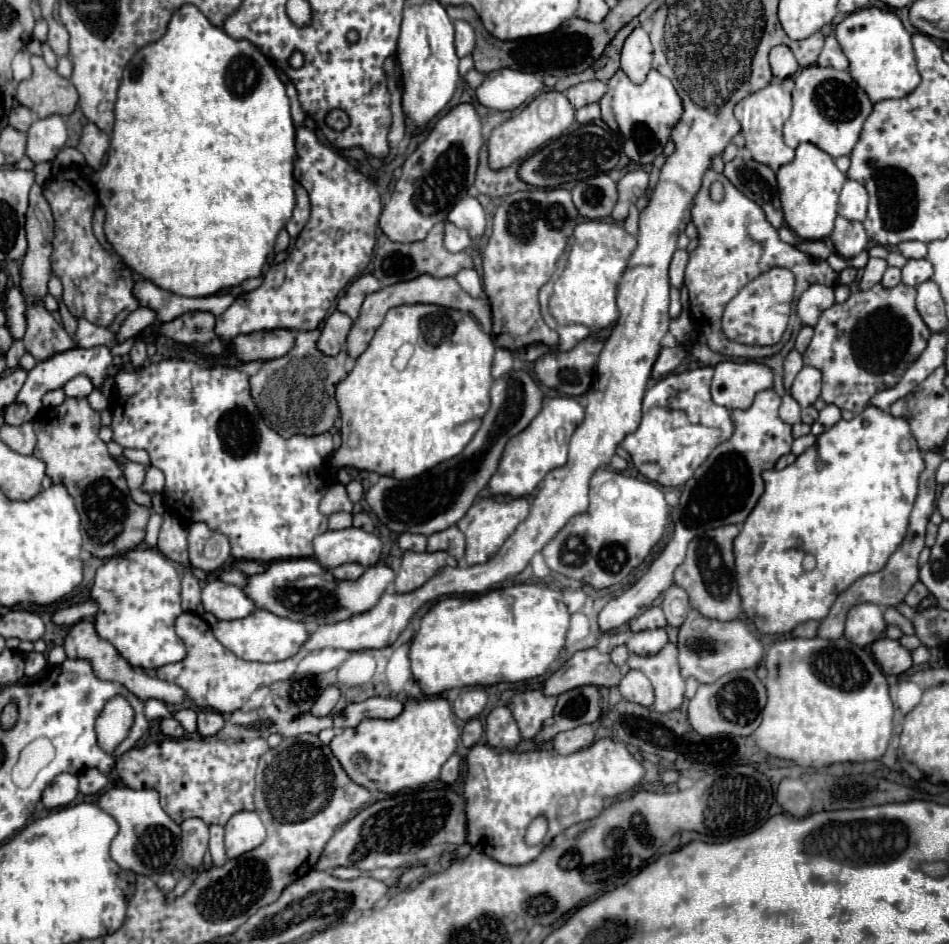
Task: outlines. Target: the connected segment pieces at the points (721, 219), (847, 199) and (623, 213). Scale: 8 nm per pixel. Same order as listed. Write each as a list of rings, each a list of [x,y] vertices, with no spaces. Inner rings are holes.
[[[715,171],[705,173],[703,187],[701,187],[699,195],[695,197],[691,213],[693,213],[693,223],[697,227],[697,233],[699,233],[699,245],[695,251],[689,253],[689,265],[685,271],[685,285],[689,289],[689,311],[691,311],[691,319],[695,323],[695,329],[699,331],[701,339],[705,339],[705,343],[715,353],[721,353],[727,357],[765,359],[765,357],[775,355],[789,341],[787,337],[791,335],[791,331],[787,331],[785,337],[781,339],[781,343],[777,343],[773,347],[745,349],[745,345],[729,341],[721,331],[721,318],[725,305],[739,293],[739,289],[743,289],[747,285],[749,279],[759,277],[763,271],[767,271],[771,267],[791,269],[793,275],[795,275],[795,271],[803,271],[803,275],[807,275],[807,283],[811,283],[811,285],[823,283],[823,285],[833,287],[833,285],[837,285],[839,275],[829,267],[827,261],[823,261],[823,259],[811,261],[805,253],[801,253],[793,245],[779,241],[777,229],[773,229],[765,221],[761,207],[755,201],[747,199],[739,189],[735,189],[731,185],[731,181],[721,173],[715,173]],[[713,181],[721,181],[725,185],[725,197],[719,203],[711,201],[711,197],[709,197],[709,185]]]
[[[847,179],[847,183],[843,185],[843,191],[841,191],[841,197],[839,197],[837,213],[851,221],[863,221],[865,213],[867,213],[867,201],[869,201],[867,189],[861,183]]]
[[[635,169],[635,171],[625,173],[625,177],[617,183],[619,199],[617,199],[617,205],[611,213],[611,217],[615,221],[625,221],[627,219],[629,207],[645,193],[647,183],[649,183],[649,175],[643,169]]]

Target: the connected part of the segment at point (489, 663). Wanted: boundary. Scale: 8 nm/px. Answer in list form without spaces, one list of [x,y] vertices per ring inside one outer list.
[[[511,585],[505,589],[495,589],[495,591],[487,591],[481,595],[461,595],[461,597],[447,597],[437,601],[429,613],[421,619],[421,627],[413,637],[411,643],[411,669],[413,669],[413,677],[415,681],[421,685],[421,691],[425,695],[441,695],[447,689],[453,687],[465,687],[465,685],[495,685],[495,683],[515,683],[515,681],[525,681],[525,679],[533,679],[539,675],[545,675],[547,669],[557,661],[559,653],[565,649],[565,641],[567,641],[567,631],[569,631],[569,623],[571,623],[571,613],[567,609],[567,605],[563,603],[563,591],[561,589],[553,589],[547,585]]]

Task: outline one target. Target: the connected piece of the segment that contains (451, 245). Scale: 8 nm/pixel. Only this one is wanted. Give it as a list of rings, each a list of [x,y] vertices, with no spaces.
[[[447,223],[445,225],[445,247],[451,251],[451,253],[459,253],[459,251],[465,251],[473,245],[473,239],[469,237],[469,233],[465,229],[459,229],[455,227],[453,223]]]

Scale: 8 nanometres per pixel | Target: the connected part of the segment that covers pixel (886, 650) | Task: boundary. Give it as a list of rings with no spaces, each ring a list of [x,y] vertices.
[[[889,637],[877,639],[873,643],[871,651],[873,651],[875,659],[879,661],[885,675],[903,675],[913,665],[911,651],[907,647],[903,647],[899,641],[893,641]]]

